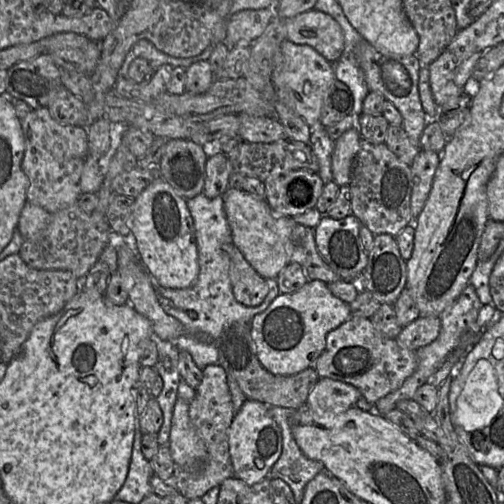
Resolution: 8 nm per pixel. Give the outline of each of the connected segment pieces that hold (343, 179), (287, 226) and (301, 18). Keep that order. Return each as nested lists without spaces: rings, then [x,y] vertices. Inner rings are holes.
[[[358,128],[344,132],[336,141],[332,154],[333,181],[339,186],[349,186],[354,159],[360,149],[362,137]]]
[[[229,187],[222,195],[222,199],[235,246],[264,279],[276,278],[290,263],[288,243],[292,230],[297,225],[293,217],[275,214],[267,201],[238,188]]]
[[[315,9],[285,19],[286,39],[314,48],[327,61],[335,63],[344,50],[344,34],[329,14]]]

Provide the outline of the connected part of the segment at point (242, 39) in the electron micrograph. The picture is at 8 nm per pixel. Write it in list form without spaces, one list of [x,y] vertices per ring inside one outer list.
[[[274,8],[246,9],[233,14],[227,25],[225,44],[250,46],[266,29],[275,15]]]

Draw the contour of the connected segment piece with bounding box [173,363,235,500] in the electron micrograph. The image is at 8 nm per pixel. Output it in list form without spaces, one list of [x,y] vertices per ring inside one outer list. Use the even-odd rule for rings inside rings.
[[[218,363],[206,366],[202,373],[202,381],[195,389],[195,397],[190,402],[189,417],[205,445],[207,458],[198,470],[180,469],[175,464],[173,474],[179,493],[187,500],[202,498],[210,489],[220,486],[225,479],[234,477],[234,469],[229,453],[228,429],[235,414],[227,374]]]

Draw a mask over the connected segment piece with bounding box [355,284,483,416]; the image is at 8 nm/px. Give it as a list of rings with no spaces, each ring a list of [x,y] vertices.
[[[468,284],[458,298],[439,315],[441,327],[438,337],[431,343],[416,350],[417,366],[413,374],[397,390],[379,399],[375,404],[371,404],[365,398],[361,397],[355,403],[355,406],[363,411],[376,411],[377,414],[384,416],[396,408],[398,401],[413,399],[416,390],[429,382],[429,379],[442,366],[447,357],[462,343],[463,336],[468,331],[475,330],[476,320],[482,305],[475,288],[471,284]]]

